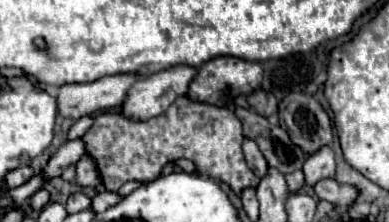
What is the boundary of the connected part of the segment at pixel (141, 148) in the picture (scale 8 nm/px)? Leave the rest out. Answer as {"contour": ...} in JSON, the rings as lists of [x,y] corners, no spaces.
{"contour":[[[185,95],[177,97],[165,113],[141,123],[129,121],[117,111],[101,113],[93,119],[91,129],[81,141],[85,143],[87,155],[95,161],[107,191],[117,191],[127,181],[153,181],[167,163],[177,159],[191,159],[199,175],[227,183],[237,195],[247,187],[255,189],[259,185],[259,179],[245,163],[241,151],[243,131],[235,113],[225,107],[219,109],[207,107],[207,103],[191,103]]]}

